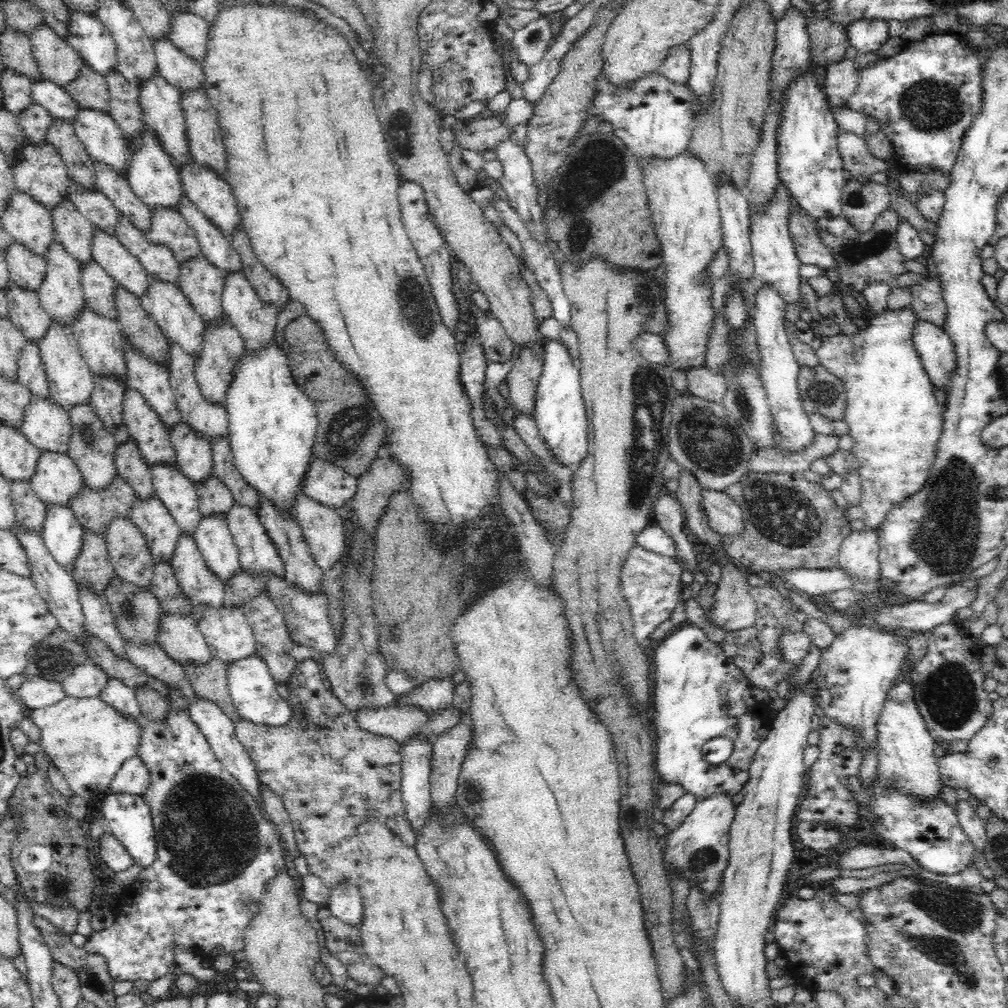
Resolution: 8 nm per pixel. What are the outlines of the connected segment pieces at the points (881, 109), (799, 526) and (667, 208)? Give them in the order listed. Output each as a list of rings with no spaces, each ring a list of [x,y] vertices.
[[[953,30],[933,32],[896,56],[866,66],[847,107],[876,119],[882,133],[892,141],[896,160],[907,169],[924,166],[949,174],[966,131],[982,110],[983,98],[982,57]]]
[[[749,470],[738,482],[725,488],[725,493],[730,495],[743,512],[744,533],[736,534],[736,537],[723,537],[723,548],[726,550],[727,556],[739,567],[742,567],[746,574],[756,574],[769,576],[780,576],[782,573],[790,572],[790,570],[832,570],[838,567],[840,548],[852,532],[851,524],[844,515],[844,510],[836,505],[830,491],[824,489],[820,483],[815,483],[804,479],[803,473],[757,473]]]
[[[688,148],[671,159],[650,159],[643,164],[642,171],[657,244],[660,244],[660,256],[665,265],[661,282],[669,327],[660,337],[670,353],[666,367],[690,372],[705,367],[708,333],[712,332],[712,322],[716,318],[716,310],[710,305],[712,286],[697,284],[723,244],[715,180],[704,161],[696,159]]]

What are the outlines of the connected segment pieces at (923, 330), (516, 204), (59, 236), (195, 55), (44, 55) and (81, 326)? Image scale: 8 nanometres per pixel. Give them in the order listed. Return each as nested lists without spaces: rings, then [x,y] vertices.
[[[919,320],[912,341],[931,383],[946,391],[948,378],[956,370],[956,349],[950,335],[930,322]]]
[[[511,139],[501,140],[495,146],[496,158],[501,162],[504,169],[504,176],[499,181],[502,189],[507,193],[507,202],[515,209],[518,216],[524,220],[531,236],[546,245],[546,235],[544,235],[544,223],[542,219],[543,210],[538,205],[538,186],[534,183],[534,171],[530,159],[526,156],[522,146],[516,144]]]
[[[62,200],[52,210],[55,240],[78,264],[87,263],[92,256],[92,235],[95,227],[70,200]]]
[[[188,11],[171,14],[169,40],[199,64],[208,54],[208,33],[208,22],[198,14]]]
[[[46,22],[39,24],[29,38],[44,80],[66,88],[80,74],[80,68],[84,65],[80,54]]]
[[[87,304],[73,320],[71,330],[78,340],[80,354],[92,374],[120,377],[127,386],[127,368],[123,357],[121,325],[99,317]]]

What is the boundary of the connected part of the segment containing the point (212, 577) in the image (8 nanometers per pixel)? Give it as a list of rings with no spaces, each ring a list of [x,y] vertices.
[[[181,532],[174,550],[174,558],[172,558],[171,566],[173,567],[174,574],[180,584],[182,591],[188,596],[190,606],[204,605],[206,607],[218,608],[224,605],[224,588],[225,583],[221,582],[212,570],[208,569],[196,541],[193,536],[189,536]]]

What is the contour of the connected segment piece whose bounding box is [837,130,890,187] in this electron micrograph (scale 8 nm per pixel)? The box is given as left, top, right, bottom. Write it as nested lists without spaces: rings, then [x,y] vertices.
[[[841,130],[837,136],[837,149],[842,157],[847,181],[856,180],[861,183],[862,187],[872,184],[873,174],[890,170],[885,160],[876,158],[870,152],[865,136]]]

